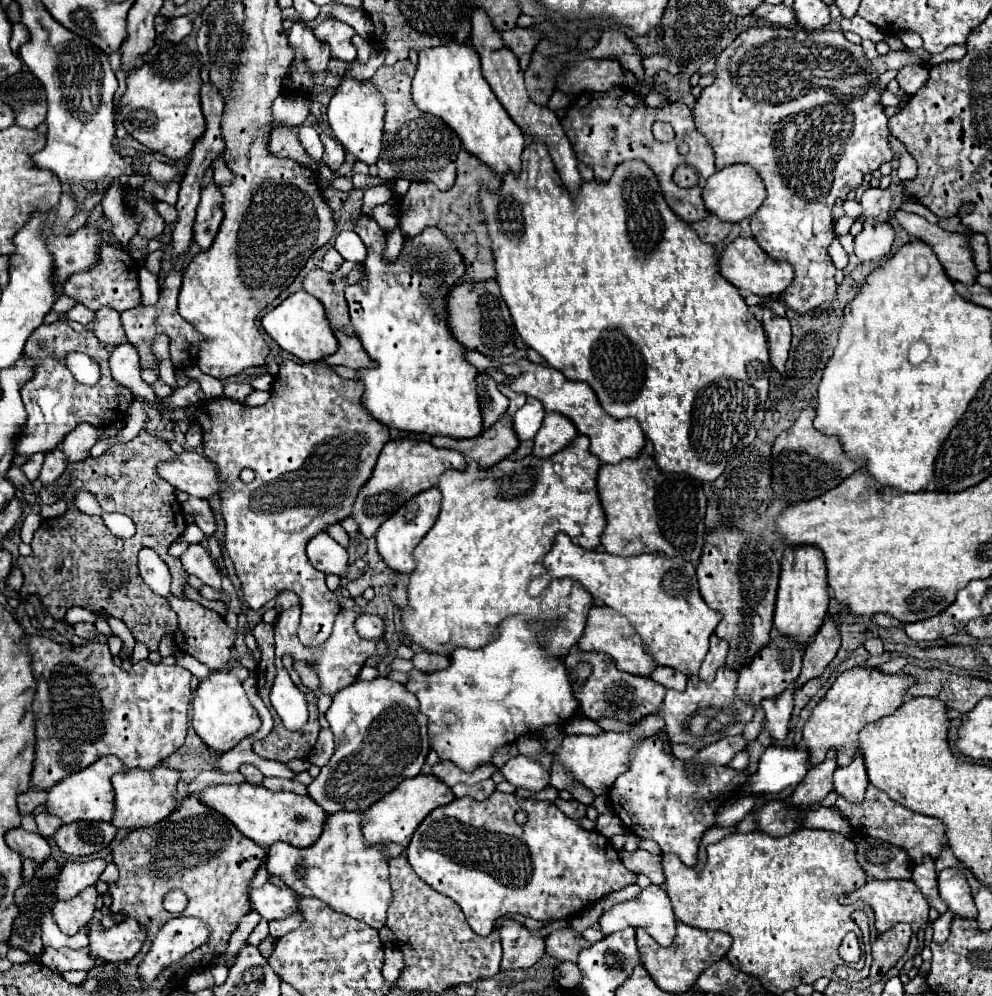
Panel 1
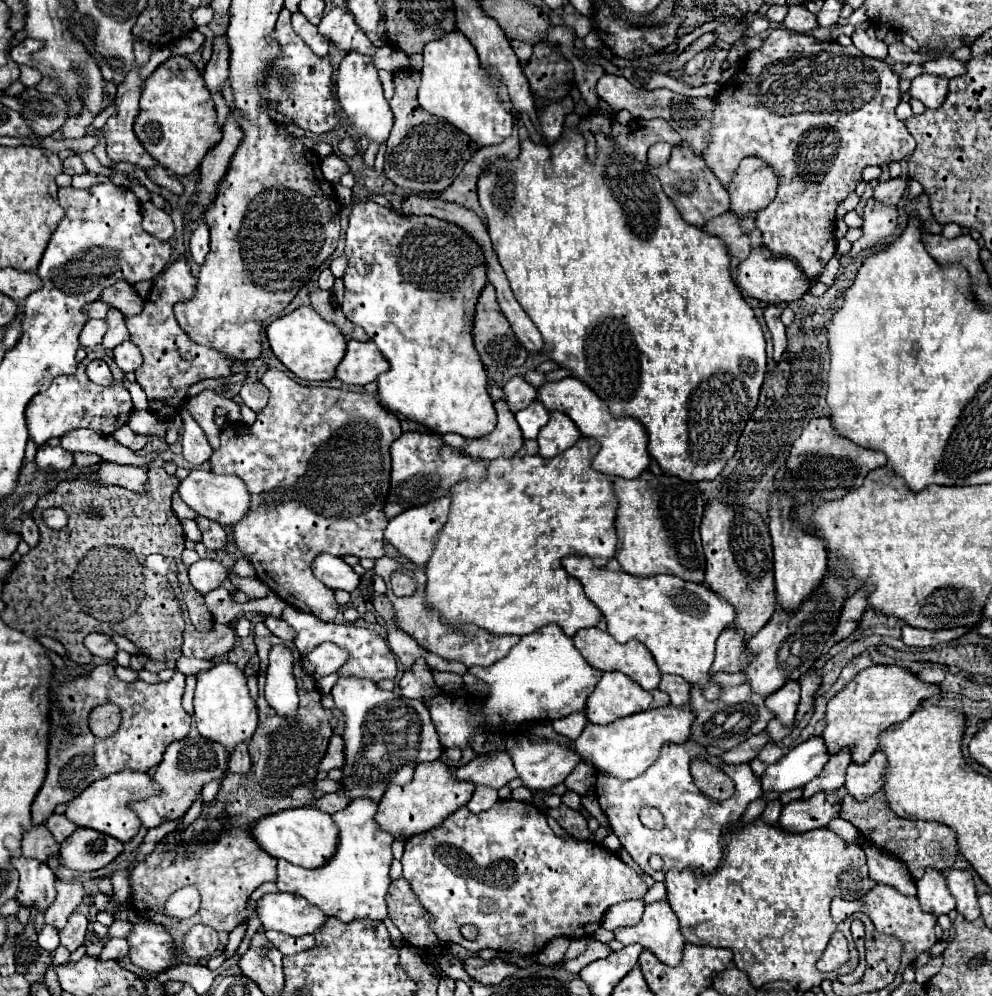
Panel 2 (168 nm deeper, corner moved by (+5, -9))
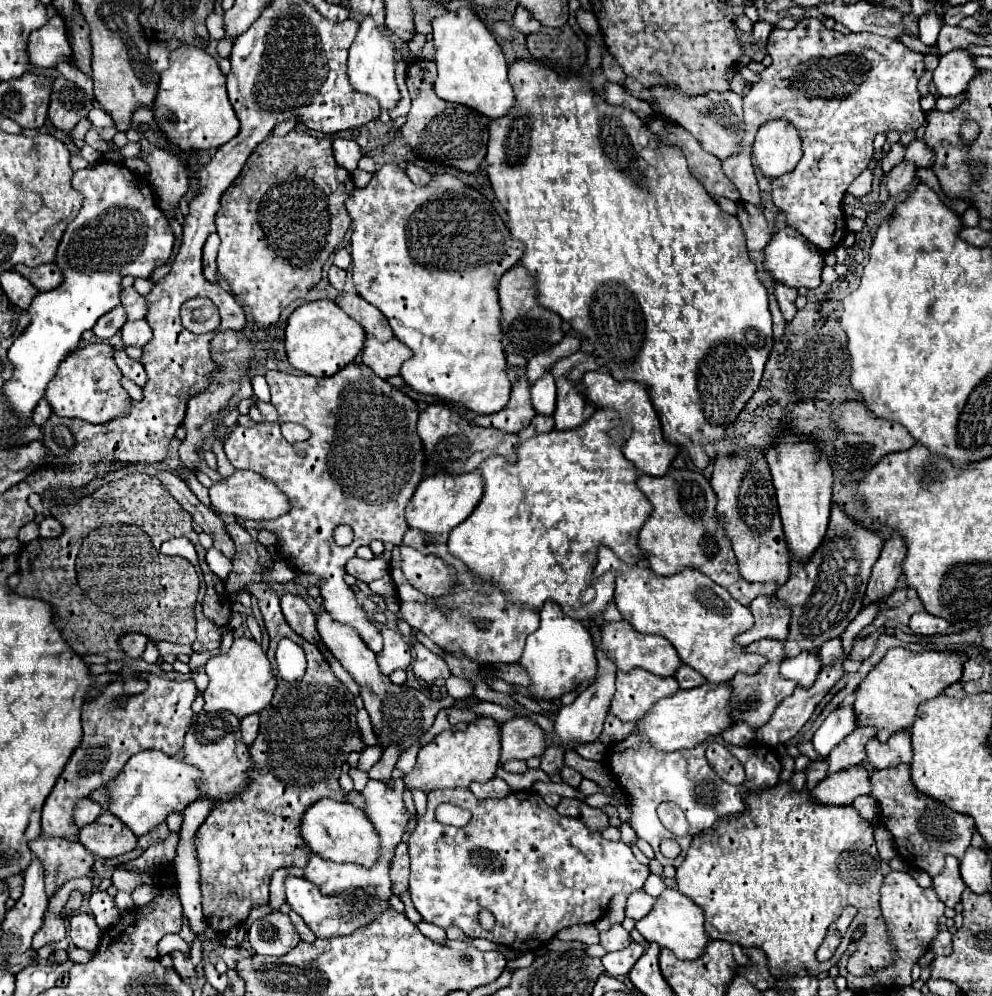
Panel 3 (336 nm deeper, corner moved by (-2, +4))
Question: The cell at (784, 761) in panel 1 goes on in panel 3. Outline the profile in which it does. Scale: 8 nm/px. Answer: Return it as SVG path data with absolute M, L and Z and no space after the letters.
M853 705L837 707L835 711L831 711L829 717L823 721L823 725L815 731L813 745L815 745L817 753L827 757L831 753L831 749L837 743L841 743L855 727L857 727L857 723L855 723Z

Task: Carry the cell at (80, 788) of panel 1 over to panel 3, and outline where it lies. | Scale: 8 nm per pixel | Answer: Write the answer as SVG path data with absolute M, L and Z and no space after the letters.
M139 751L133 755L125 769L117 775L117 781L107 785L107 793L111 795L109 811L117 815L137 837L147 835L157 825L165 823L167 815L183 813L185 807L199 799L209 799L199 789L201 771L183 759L167 757L161 751Z

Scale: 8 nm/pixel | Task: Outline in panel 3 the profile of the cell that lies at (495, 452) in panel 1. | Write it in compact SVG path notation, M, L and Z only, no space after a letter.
M525 367L507 369L507 375L513 383L509 403L495 415L477 415L473 419L475 425L495 427L505 433L519 433L537 415L537 411L531 407L531 383L527 383Z

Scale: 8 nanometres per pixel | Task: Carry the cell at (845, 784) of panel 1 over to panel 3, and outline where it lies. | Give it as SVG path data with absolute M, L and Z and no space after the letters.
M907 729L891 735L889 741L885 743L877 739L871 739L867 743L867 763L875 769L897 767L909 761L911 761L911 737Z

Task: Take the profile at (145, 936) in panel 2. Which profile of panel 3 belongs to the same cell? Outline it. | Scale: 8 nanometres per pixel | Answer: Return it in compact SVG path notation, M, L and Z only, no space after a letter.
M173 951L173 965L177 969L177 973L183 977L183 979L189 979L189 977L197 977L197 969L195 965L191 963L191 959L179 951Z

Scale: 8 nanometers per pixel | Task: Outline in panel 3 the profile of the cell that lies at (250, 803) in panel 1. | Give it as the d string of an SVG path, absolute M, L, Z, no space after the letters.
M333 799L317 801L307 809L301 821L301 835L313 853L335 863L359 863L361 867L371 867L379 857L379 833L371 827L365 811L351 803L339 803Z

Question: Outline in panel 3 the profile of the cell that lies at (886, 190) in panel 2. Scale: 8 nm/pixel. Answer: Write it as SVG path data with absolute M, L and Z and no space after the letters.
M913 139L913 141L907 145L905 159L913 161L913 163L921 169L921 167L929 167L929 165L935 163L935 153L927 147L925 139Z

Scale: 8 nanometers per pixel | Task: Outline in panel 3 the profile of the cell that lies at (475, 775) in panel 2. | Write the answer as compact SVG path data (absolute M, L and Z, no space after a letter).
M527 717L509 719L507 723L503 723L501 763L509 759L541 757L547 749L547 739L543 739L543 735L543 729Z

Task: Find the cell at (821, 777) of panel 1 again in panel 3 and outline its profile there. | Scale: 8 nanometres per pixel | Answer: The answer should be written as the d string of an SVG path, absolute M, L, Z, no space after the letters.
M857 727L851 735L847 735L843 739L843 743L839 743L827 757L829 761L829 773L833 775L841 769L847 769L851 765L859 765L865 761L865 745L869 739L873 739L877 735L875 727Z

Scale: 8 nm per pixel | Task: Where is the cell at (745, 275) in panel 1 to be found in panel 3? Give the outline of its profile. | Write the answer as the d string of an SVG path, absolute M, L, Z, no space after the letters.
M787 227L779 233L773 235L769 245L765 247L765 267L771 271L771 275L777 279L777 283L783 283L787 287L807 287L807 289L817 289L821 285L821 271L825 267L823 253L809 243L799 231Z

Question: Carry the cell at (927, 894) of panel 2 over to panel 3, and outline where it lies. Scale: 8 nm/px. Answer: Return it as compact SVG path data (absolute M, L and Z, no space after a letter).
M955 857L945 859L945 871L937 877L933 877L933 889L937 897L947 905L955 907L961 899L961 893L965 889L965 883L959 873L959 861Z

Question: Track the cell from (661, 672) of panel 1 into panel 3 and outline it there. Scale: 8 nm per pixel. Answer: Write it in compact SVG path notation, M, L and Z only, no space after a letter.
M681 665L675 673L675 679L679 681L681 689L695 689L705 683L705 677L701 673L697 673L695 669L691 669L689 665Z

